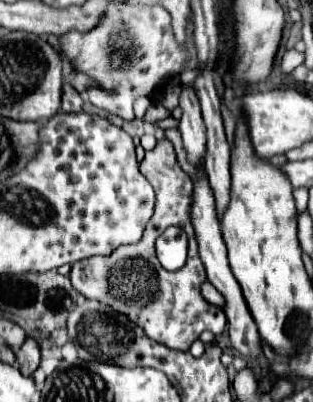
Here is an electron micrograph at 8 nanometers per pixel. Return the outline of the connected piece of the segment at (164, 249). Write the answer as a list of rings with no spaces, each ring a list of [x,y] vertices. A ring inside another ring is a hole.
[[[176,226],[166,228],[166,232],[162,232],[156,240],[158,260],[166,270],[180,270],[186,264],[186,248],[186,234],[182,232],[182,228]]]

